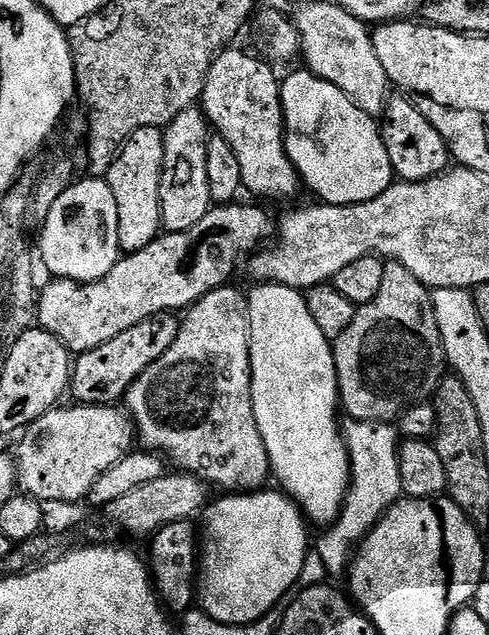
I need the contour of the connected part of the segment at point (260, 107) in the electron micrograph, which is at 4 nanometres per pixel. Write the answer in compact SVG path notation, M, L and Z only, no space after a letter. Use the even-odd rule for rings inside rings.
M225 50L217 56L210 66L204 83L202 111L208 123L219 135L230 142L234 155L242 169L243 191L253 192L256 196L265 196L268 200L288 200L296 191L301 191L302 181L296 173L296 167L290 162L284 145L284 111L280 97L281 81L276 80L276 72L267 59L259 60L256 56L247 56L244 52Z

